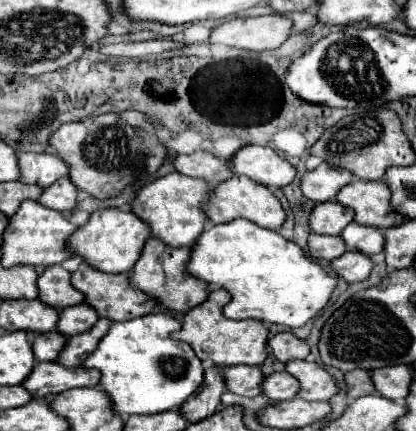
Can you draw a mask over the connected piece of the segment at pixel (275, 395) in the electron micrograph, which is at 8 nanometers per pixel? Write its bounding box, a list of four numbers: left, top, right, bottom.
[263,371,299,401]

